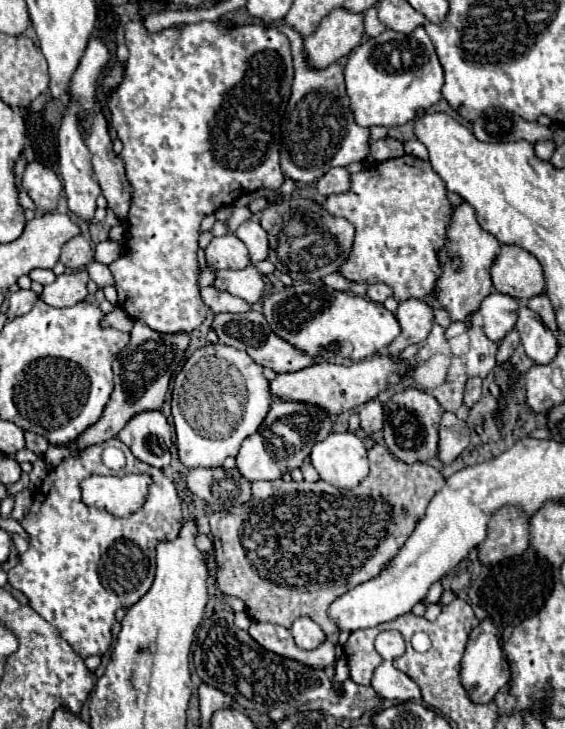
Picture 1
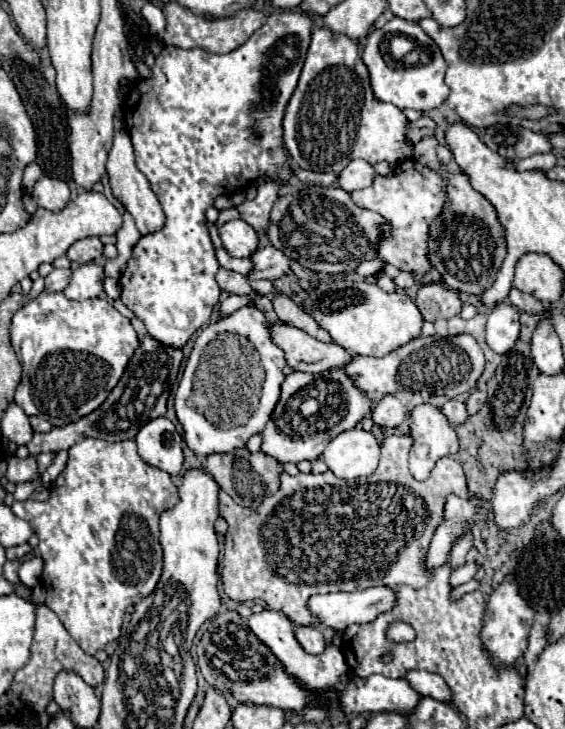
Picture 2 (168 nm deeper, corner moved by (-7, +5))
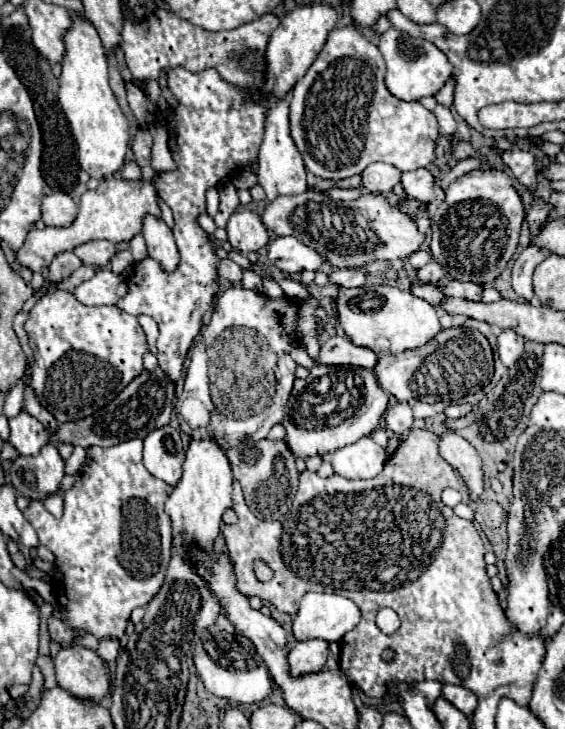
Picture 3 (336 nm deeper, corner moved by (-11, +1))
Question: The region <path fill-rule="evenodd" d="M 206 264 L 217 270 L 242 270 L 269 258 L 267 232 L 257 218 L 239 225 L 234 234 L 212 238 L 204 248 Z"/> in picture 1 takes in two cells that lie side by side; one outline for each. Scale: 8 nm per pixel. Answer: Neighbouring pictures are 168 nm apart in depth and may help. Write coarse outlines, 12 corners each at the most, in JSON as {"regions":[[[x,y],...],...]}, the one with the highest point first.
{"regions":[[[257,218],[239,225],[237,236],[253,265],[269,258],[268,235]],[[234,234],[213,237],[204,251],[216,271],[252,264],[247,247]]]}

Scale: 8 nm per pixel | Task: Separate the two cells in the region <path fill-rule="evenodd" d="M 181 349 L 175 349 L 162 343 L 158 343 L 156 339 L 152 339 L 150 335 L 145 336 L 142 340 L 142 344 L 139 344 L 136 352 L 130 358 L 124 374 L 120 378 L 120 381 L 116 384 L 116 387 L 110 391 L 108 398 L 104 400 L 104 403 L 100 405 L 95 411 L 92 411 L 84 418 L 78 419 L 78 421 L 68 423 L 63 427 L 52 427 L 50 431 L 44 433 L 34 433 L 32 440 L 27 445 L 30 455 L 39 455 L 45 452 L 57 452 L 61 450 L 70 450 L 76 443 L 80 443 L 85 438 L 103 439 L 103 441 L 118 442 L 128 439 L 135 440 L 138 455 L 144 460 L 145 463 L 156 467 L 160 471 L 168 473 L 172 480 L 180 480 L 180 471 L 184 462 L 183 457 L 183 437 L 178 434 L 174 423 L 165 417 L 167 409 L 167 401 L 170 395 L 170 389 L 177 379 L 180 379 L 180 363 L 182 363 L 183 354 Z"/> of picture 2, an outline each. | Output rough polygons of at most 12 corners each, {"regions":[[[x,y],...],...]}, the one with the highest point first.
{"regions":[[[146,334],[104,403],[35,432],[30,455],[135,440],[166,415],[181,349]],[[167,417],[135,438],[145,463],[180,480],[183,437]]]}

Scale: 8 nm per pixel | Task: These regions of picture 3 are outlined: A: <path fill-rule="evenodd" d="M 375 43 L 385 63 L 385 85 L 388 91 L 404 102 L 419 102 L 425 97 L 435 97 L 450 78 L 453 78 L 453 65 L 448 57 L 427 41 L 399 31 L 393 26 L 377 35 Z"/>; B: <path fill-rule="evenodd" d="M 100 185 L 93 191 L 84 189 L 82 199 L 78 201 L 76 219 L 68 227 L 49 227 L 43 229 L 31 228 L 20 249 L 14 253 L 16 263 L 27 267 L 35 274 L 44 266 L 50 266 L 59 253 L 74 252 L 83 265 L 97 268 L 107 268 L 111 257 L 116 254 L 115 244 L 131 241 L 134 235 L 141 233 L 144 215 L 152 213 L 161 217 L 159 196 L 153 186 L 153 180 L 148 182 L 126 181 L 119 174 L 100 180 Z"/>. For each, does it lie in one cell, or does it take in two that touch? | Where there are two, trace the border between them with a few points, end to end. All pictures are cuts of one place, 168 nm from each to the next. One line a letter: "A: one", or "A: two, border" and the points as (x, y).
A: one
B: two, border (114, 244), (107, 239), (88, 240), (80, 243), (73, 251)

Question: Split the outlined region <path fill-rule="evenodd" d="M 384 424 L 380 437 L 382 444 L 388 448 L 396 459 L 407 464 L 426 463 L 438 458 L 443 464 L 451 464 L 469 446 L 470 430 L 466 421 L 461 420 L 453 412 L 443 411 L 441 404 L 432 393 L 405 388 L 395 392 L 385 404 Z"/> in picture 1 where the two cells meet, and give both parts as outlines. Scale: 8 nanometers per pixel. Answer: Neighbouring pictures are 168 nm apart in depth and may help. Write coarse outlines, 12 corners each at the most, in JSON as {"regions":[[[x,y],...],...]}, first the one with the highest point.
{"regions":[[[405,388],[385,404],[380,437],[407,464],[436,458],[443,414]],[[443,411],[436,458],[451,464],[469,446],[466,421]]]}

